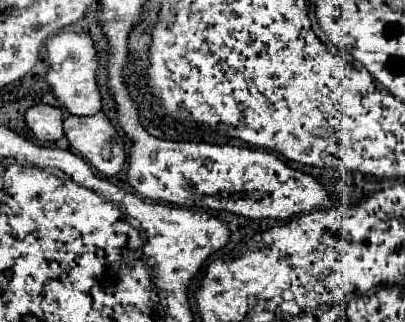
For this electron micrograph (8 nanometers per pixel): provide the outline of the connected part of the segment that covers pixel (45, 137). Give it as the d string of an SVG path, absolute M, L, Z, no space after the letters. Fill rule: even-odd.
M39 103L25 111L25 123L39 141L57 141L63 137L63 115L57 107Z

